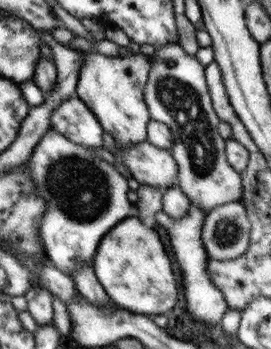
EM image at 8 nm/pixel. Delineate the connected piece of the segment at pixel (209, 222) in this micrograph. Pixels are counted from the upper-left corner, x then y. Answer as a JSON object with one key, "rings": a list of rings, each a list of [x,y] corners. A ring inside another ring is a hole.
{"rings":[[[239,201],[217,205],[202,227],[202,242],[213,259],[237,259],[250,244],[251,222]]]}

